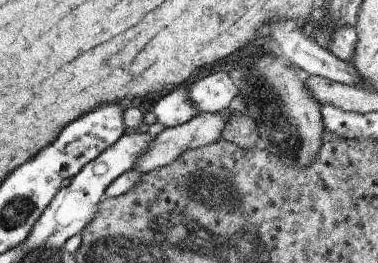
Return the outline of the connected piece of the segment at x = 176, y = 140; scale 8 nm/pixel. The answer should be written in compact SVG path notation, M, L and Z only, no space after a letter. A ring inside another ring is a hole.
M225 108L225 110L221 110L221 112L198 112L191 120L183 124L174 127L165 127L159 134L153 137L151 144L149 144L149 148L135 160L135 164L133 164L132 168L135 168L137 172L146 173L156 168L161 168L166 164L171 164L171 162L173 162L179 154L183 154L185 150L193 150L194 148L217 142L217 140L221 138L223 126L229 122L231 112L235 112L235 110Z

